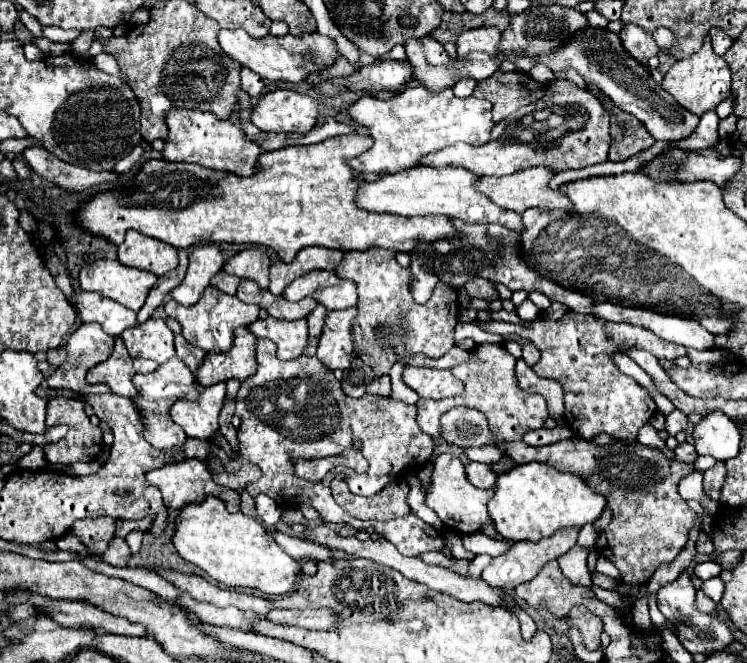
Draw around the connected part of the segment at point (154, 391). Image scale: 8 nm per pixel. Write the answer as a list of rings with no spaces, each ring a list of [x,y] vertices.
[[[172,356],[168,362],[160,364],[154,372],[150,374],[136,374],[132,378],[134,386],[138,388],[138,396],[132,398],[134,404],[146,404],[146,420],[148,420],[148,442],[154,446],[154,448],[160,448],[160,450],[166,450],[166,448],[172,448],[172,446],[178,446],[186,440],[186,434],[180,426],[176,426],[172,420],[170,420],[170,408],[176,400],[182,400],[186,398],[188,400],[197,400],[198,388],[194,384],[194,375],[188,366]]]

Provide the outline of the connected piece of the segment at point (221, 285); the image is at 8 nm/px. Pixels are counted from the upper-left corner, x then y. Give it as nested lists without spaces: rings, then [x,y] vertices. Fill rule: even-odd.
[[[218,272],[218,274],[212,278],[210,284],[212,284],[214,288],[226,292],[226,294],[236,294],[236,288],[238,288],[238,284],[240,284],[240,278],[230,276],[230,274],[226,274],[226,272]]]

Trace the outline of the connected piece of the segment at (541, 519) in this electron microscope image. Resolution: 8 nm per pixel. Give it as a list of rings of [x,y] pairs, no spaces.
[[[538,462],[520,464],[500,474],[496,478],[494,490],[496,492],[488,502],[490,518],[496,530],[506,540],[514,540],[514,542],[520,540],[538,542],[542,538],[552,536],[560,528],[590,524],[602,514],[606,506],[606,498],[594,492],[592,488],[588,488],[580,476],[562,474],[556,472],[556,468]]]

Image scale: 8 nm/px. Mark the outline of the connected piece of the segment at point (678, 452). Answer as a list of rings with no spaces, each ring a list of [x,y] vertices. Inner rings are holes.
[[[684,442],[684,444],[678,444],[676,448],[674,448],[674,458],[678,458],[678,460],[682,460],[682,462],[688,462],[688,464],[692,464],[694,460],[696,460],[696,450],[694,450],[694,444],[690,444],[690,442]]]

